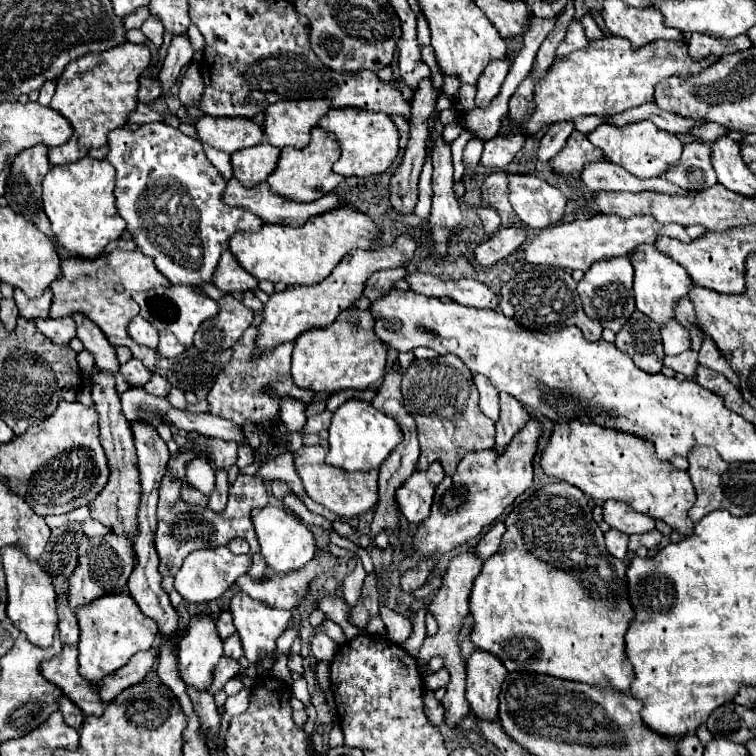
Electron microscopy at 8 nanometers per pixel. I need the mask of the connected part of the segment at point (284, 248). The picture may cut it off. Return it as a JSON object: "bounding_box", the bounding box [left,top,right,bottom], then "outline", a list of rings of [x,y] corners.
{"bounding_box":[230,208,382,286],"outline":[[[336,208],[332,212],[312,216],[304,226],[292,228],[292,226],[278,226],[278,224],[264,224],[260,232],[238,232],[230,240],[230,250],[236,254],[242,268],[250,274],[254,274],[258,280],[270,280],[270,282],[282,282],[288,286],[312,286],[328,278],[328,274],[334,270],[336,264],[354,248],[372,250],[378,246],[382,228],[376,226],[366,214],[354,208]]]}

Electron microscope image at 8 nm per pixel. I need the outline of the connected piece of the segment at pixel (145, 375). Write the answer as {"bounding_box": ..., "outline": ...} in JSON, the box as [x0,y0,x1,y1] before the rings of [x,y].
{"bounding_box":[120,358,150,386],"outline":[[[132,358],[132,360],[128,360],[126,364],[122,364],[120,366],[120,372],[122,372],[122,376],[126,378],[126,382],[130,384],[130,386],[144,386],[148,380],[150,380],[150,372],[144,368],[144,364],[140,362],[140,360],[136,360],[136,358]]]}

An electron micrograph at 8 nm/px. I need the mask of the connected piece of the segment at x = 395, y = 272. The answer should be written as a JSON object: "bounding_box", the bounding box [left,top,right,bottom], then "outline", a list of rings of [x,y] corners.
{"bounding_box":[364,266,406,302],"outline":[[[400,266],[400,268],[390,268],[388,272],[374,272],[368,282],[366,282],[366,290],[364,290],[364,296],[370,298],[372,302],[376,302],[378,298],[382,298],[384,294],[388,294],[388,290],[394,290],[396,282],[402,280],[406,276],[406,266]]]}

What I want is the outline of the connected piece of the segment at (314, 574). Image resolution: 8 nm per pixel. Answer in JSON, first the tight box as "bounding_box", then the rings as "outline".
{"bounding_box":[236,552,338,610],"outline":[[[316,552],[316,558],[296,572],[274,574],[274,576],[260,578],[260,580],[244,574],[236,580],[236,586],[242,592],[246,592],[250,598],[266,602],[272,608],[292,610],[304,600],[308,584],[314,578],[318,578],[320,574],[330,572],[336,564],[338,564],[338,560],[334,556]]]}

